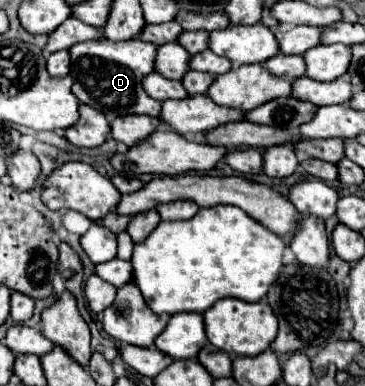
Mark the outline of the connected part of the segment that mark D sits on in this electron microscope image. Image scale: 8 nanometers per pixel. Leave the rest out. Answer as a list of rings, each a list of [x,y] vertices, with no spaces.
[[[106,38],[96,42],[80,42],[70,48],[72,68],[70,76],[74,78],[72,92],[82,104],[102,104],[92,106],[100,110],[108,120],[128,114],[148,114],[160,116],[160,102],[150,98],[142,88],[142,78],[154,72],[156,46],[142,40],[126,40],[126,42],[110,42]]]

